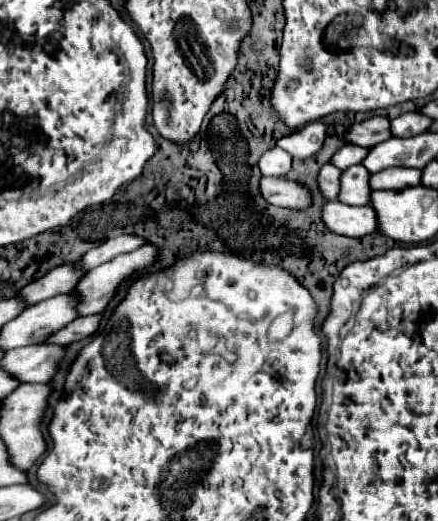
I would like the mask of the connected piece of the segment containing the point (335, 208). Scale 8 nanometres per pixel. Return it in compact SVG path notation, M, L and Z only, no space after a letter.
M328 201L322 219L330 231L346 237L366 237L378 231L376 211L372 207L352 207L340 201Z

